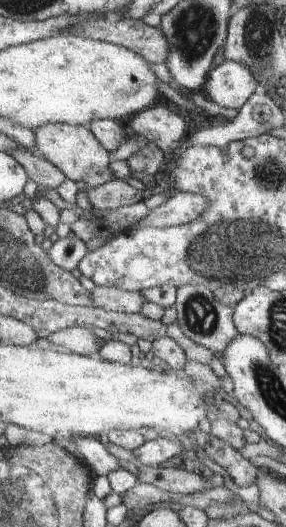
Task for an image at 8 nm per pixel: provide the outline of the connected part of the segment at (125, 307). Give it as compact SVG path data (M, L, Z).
M96 286L91 294L97 308L118 313L141 313L146 301L141 292L124 291L115 287Z

